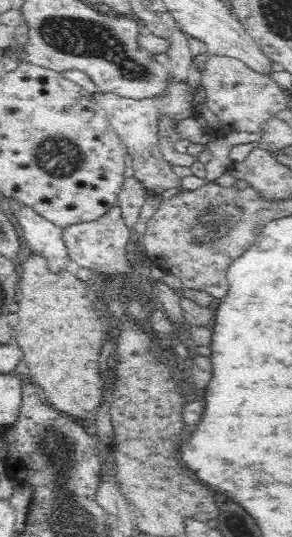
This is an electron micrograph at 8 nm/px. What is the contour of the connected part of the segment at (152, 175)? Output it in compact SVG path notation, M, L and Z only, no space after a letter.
M170 80L170 94L164 96L154 96L146 100L132 100L118 96L116 93L97 93L92 94L95 102L100 108L104 109L110 125L125 145L127 155L132 158L132 169L138 180L144 183L150 194L160 195L171 188L178 188L180 178L174 174L170 164L165 160L163 153L158 148L160 134L158 132L158 118L166 116L174 121L193 116L192 103L194 92L190 86L184 83L173 82Z

